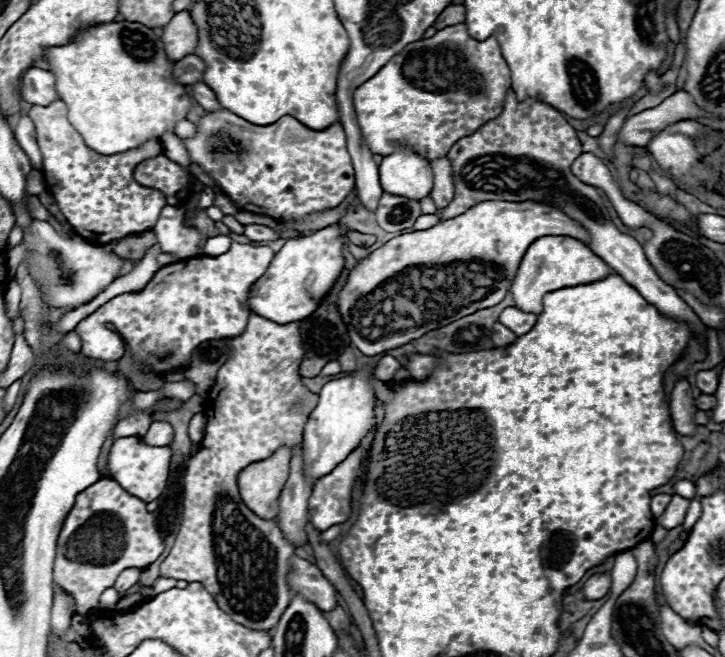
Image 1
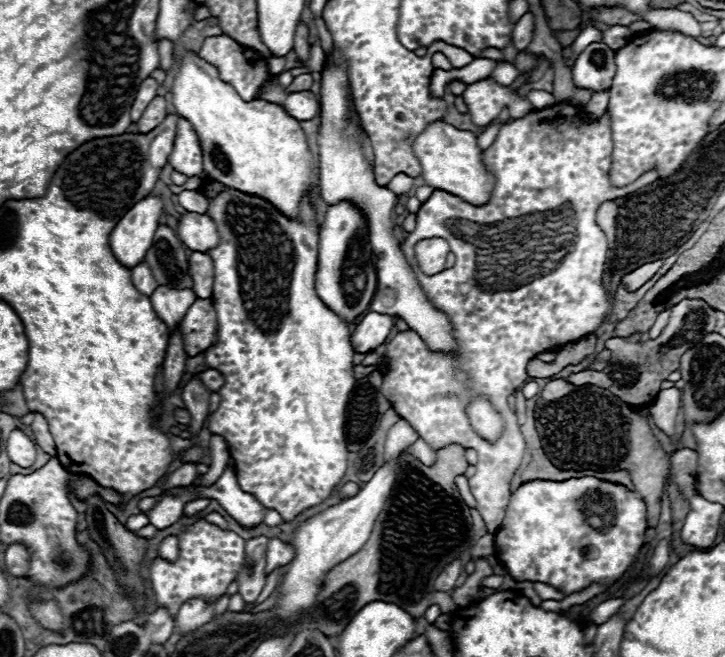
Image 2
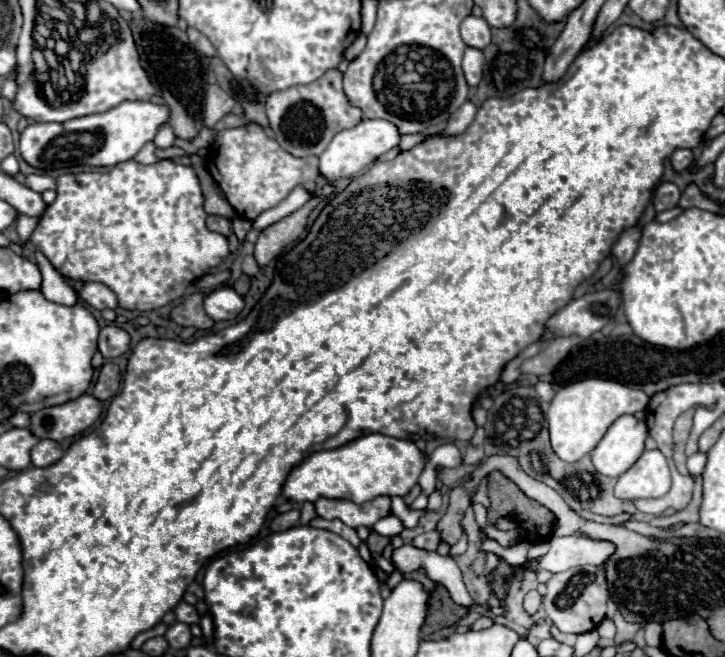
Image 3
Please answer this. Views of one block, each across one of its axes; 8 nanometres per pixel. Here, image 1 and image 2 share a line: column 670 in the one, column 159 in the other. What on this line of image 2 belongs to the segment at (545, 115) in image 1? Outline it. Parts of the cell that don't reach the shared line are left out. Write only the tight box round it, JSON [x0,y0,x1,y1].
[150,286,196,332]

